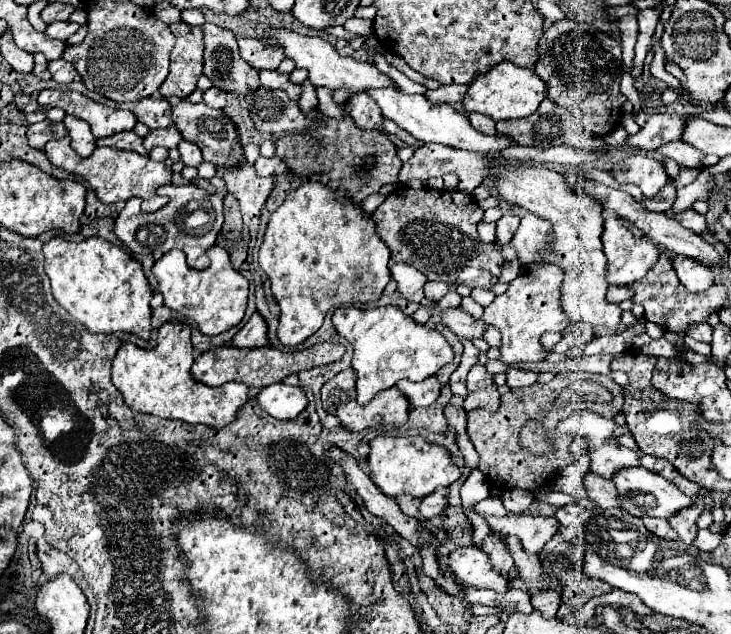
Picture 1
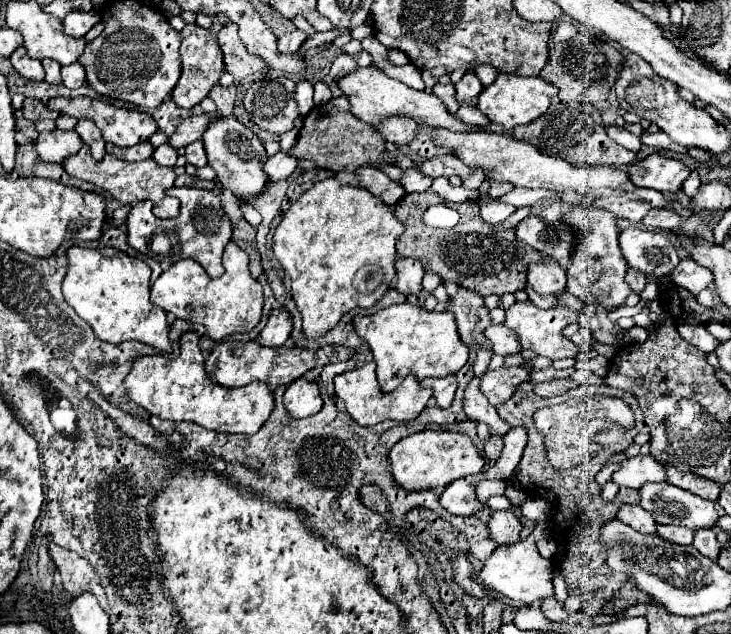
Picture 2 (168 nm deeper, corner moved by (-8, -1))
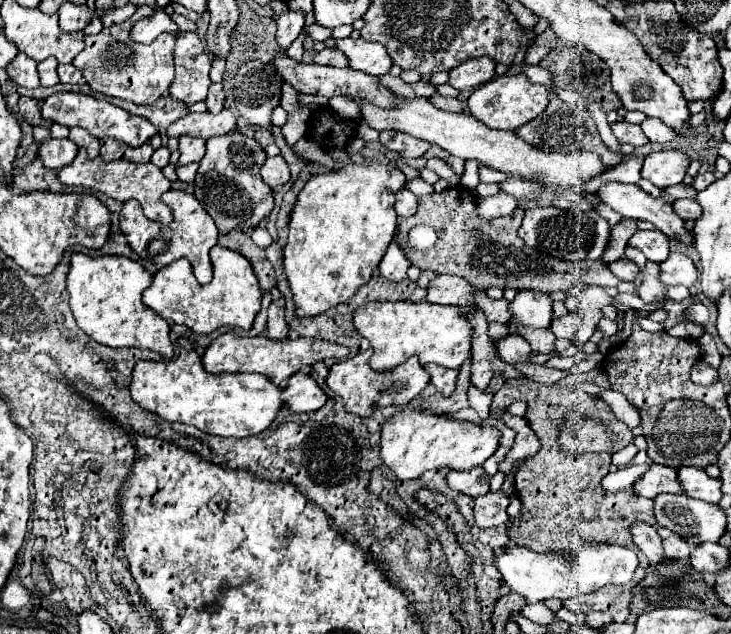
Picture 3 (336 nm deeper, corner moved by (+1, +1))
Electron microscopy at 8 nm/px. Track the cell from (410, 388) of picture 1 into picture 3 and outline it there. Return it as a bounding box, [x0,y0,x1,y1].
[424,364,458,396]

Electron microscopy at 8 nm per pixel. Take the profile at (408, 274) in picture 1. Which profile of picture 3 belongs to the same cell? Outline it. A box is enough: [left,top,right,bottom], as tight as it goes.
[380,242,410,282]

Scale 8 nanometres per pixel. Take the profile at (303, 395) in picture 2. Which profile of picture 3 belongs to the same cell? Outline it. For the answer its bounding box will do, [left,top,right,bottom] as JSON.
[130,338,328,438]

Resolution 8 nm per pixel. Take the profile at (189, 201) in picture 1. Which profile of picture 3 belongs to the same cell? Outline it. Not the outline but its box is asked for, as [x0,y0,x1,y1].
[120,190,218,284]

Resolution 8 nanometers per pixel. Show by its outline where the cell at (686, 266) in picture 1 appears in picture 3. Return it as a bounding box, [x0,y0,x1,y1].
[660,252,698,288]

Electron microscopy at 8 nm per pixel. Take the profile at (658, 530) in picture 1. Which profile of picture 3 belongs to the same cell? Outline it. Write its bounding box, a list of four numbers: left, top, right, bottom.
[658,526,692,562]

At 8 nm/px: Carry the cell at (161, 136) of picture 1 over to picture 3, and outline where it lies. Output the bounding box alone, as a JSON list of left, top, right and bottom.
[168,110,238,140]

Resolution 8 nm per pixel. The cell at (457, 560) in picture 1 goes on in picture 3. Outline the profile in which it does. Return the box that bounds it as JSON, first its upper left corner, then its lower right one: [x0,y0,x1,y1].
[494,542,638,602]

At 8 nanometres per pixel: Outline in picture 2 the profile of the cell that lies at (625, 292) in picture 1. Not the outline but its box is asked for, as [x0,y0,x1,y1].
[627,270,647,294]

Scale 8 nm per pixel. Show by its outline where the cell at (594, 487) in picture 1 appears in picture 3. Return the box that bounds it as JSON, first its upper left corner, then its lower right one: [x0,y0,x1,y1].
[630,524,666,566]

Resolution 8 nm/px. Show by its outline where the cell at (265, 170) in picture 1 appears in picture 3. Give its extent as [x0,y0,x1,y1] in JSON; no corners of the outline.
[260,156,290,190]

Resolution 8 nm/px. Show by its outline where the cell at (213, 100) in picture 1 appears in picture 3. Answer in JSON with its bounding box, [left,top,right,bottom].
[206,84,224,114]

